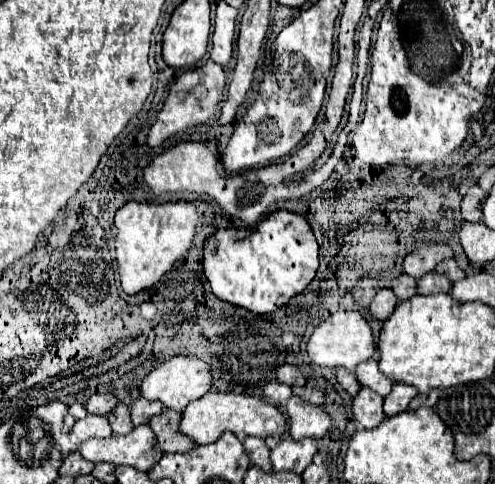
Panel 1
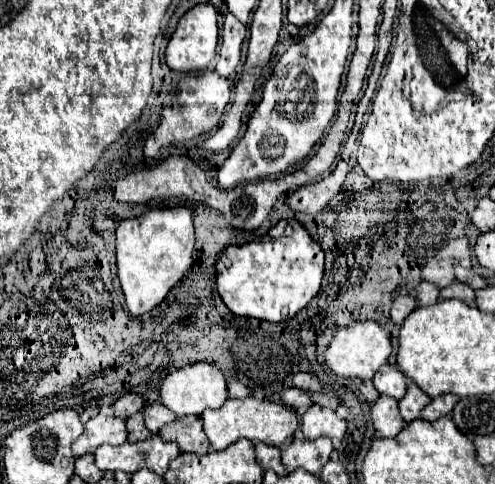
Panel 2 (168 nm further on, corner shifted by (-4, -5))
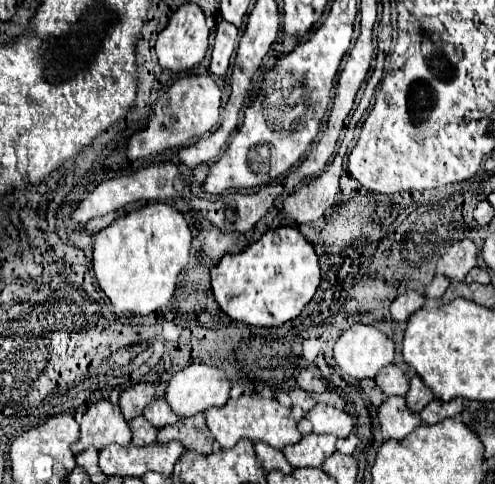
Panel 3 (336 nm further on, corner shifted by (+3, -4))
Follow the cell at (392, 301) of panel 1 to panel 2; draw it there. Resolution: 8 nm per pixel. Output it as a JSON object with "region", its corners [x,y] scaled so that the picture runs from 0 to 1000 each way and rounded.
{"region":[[[806,610],[798,622],[794,622],[794,634],[790,634],[790,663],[798,671],[810,671],[814,659],[826,651],[826,643],[834,643],[842,634],[838,618],[826,614],[826,610]]]}

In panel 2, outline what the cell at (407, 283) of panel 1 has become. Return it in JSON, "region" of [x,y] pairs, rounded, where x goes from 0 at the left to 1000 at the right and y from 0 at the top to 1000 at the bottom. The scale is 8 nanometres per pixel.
{"region":[[[851,581],[834,601],[830,610],[838,614],[838,622],[846,630],[875,630],[887,622],[887,593],[875,589],[875,585],[863,585],[863,581]]]}

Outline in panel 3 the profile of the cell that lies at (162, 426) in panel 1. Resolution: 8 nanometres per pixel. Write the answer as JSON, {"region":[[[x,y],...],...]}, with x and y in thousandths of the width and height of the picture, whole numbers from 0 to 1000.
{"region":[[[396,855],[384,864],[368,864],[347,880],[331,880],[319,888],[319,913],[335,917],[347,909],[364,909],[376,930],[392,930],[404,938],[428,938],[432,934],[432,905],[416,880],[416,860]]]}

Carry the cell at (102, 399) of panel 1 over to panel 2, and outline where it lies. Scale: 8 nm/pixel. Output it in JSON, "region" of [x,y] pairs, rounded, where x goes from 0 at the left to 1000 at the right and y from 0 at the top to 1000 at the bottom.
{"region":[[[261,812],[261,816],[248,816],[244,824],[236,824],[224,837],[224,845],[228,845],[232,862],[257,866],[261,857],[269,857],[269,853],[277,853],[277,849],[289,845],[289,824],[281,816],[273,816],[273,812]]]}

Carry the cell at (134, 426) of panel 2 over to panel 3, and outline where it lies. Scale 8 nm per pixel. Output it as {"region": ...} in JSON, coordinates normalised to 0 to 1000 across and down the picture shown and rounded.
{"region":[[[275,860],[271,868],[263,868],[263,884],[267,884],[267,917],[299,921],[315,913],[319,884],[307,880],[299,868],[291,868],[287,860]]]}

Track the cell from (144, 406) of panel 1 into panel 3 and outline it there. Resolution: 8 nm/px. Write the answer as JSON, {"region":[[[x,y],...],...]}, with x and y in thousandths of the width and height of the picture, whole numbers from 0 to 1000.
{"region":[[[311,822],[295,847],[291,847],[291,864],[299,872],[307,872],[315,884],[339,880],[339,876],[356,876],[364,864],[347,851],[347,843],[339,839],[339,831],[331,822]]]}

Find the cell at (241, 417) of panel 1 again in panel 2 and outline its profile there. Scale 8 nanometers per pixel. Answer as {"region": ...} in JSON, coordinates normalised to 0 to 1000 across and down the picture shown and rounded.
{"region":[[[511,820],[459,824],[459,833],[451,833],[451,841],[410,849],[406,866],[410,866],[410,890],[418,895],[422,915],[434,932],[459,928],[467,915],[475,915],[487,903],[495,903],[511,915],[527,911],[527,915],[564,924],[564,919],[584,915],[596,886],[604,882],[604,866],[584,841],[576,841],[568,833],[552,833],[552,829],[523,829]]]}

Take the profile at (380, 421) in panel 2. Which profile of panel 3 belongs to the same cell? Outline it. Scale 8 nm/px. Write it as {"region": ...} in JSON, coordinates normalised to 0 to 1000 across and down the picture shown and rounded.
{"region":[[[784,818],[776,835],[764,843],[764,864],[776,905],[796,909],[820,905],[848,876],[848,860],[824,847],[816,818]]]}

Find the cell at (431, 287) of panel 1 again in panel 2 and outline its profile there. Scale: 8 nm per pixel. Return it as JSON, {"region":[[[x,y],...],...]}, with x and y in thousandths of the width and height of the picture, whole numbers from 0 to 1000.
{"region":[[[919,581],[919,585],[891,597],[889,618],[927,618],[927,622],[943,622],[947,630],[956,630],[956,597],[939,585]]]}

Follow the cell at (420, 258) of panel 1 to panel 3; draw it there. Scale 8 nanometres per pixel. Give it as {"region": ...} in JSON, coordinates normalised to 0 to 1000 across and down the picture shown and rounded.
{"region":[[[929,496],[909,508],[909,517],[889,533],[881,562],[901,566],[913,583],[933,583],[941,566],[962,550],[966,517],[954,496]]]}

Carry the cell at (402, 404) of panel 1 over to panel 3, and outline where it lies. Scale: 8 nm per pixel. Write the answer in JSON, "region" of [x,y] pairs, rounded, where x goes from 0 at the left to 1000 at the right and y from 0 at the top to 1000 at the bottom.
{"region":[[[836,773],[832,785],[828,785],[828,806],[820,814],[820,826],[824,826],[824,843],[832,851],[848,851],[861,835],[869,835],[877,826],[877,814],[873,806],[865,806],[865,798],[857,798],[857,789]]]}

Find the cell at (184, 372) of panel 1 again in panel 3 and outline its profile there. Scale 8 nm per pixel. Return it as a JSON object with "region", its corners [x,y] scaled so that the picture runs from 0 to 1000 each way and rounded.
{"region":[[[388,752],[343,781],[335,826],[343,843],[376,864],[420,843],[444,843],[465,822],[465,785],[453,764],[420,752]]]}

